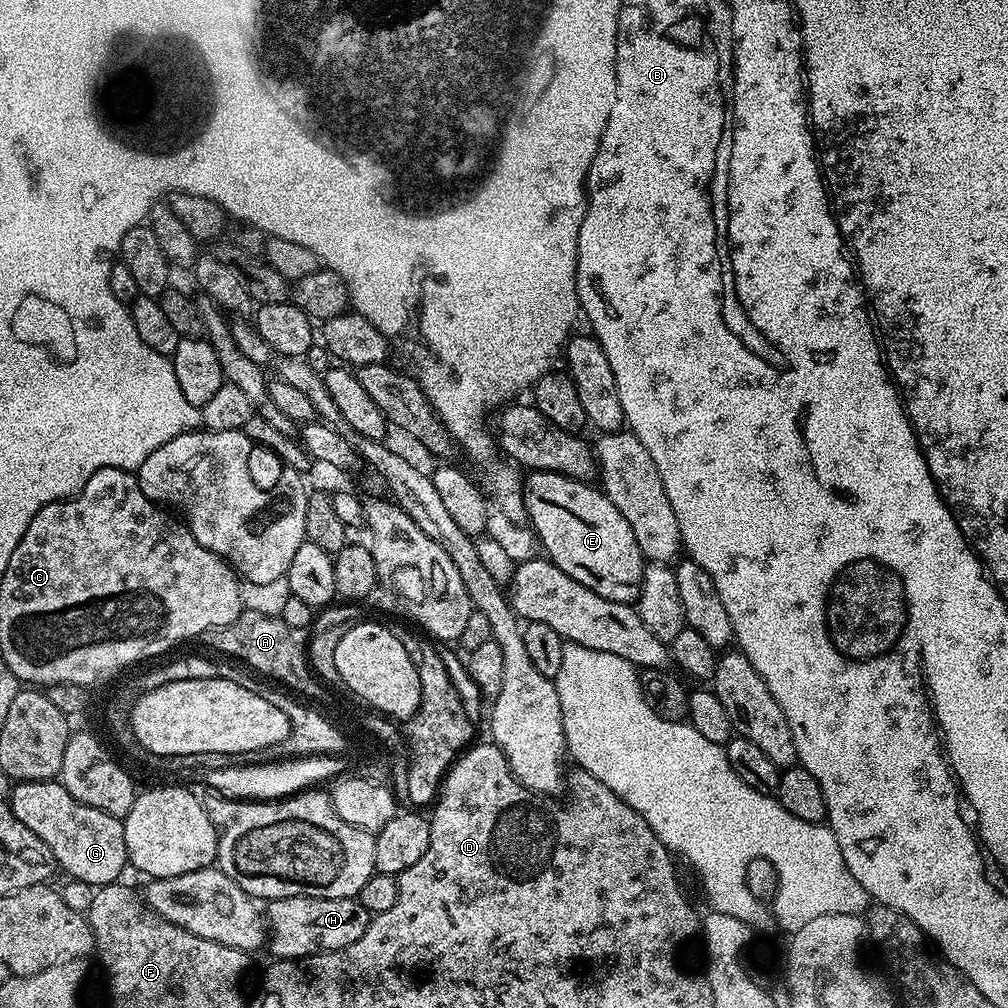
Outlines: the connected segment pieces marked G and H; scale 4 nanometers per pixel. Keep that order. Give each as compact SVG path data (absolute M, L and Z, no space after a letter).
M55 779L22 780L13 783L10 788L10 805L18 822L32 830L50 848L59 871L69 872L72 880L80 880L89 886L115 884L123 877L120 875L123 874L124 868L129 867L123 819L102 814L102 810L94 810L94 806L78 802L78 798L71 796Z
M299 896L298 898L278 898L267 901L266 904L266 932L267 947L272 947L272 956L282 960L297 960L303 956L313 956L319 952L333 952L342 950L362 934L366 934L368 929L369 914L366 906L360 904L356 898L310 898L309 896Z

